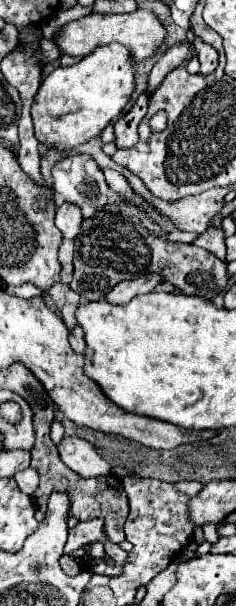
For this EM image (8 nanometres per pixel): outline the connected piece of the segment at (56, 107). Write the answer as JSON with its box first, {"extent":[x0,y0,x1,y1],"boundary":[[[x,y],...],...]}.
{"extent":[31,43,135,153],"boundary":[[[119,43],[97,47],[91,55],[71,67],[57,67],[41,83],[31,107],[37,141],[47,149],[71,153],[75,147],[99,137],[105,125],[127,105],[135,87],[133,75],[135,69],[129,51]]]}

